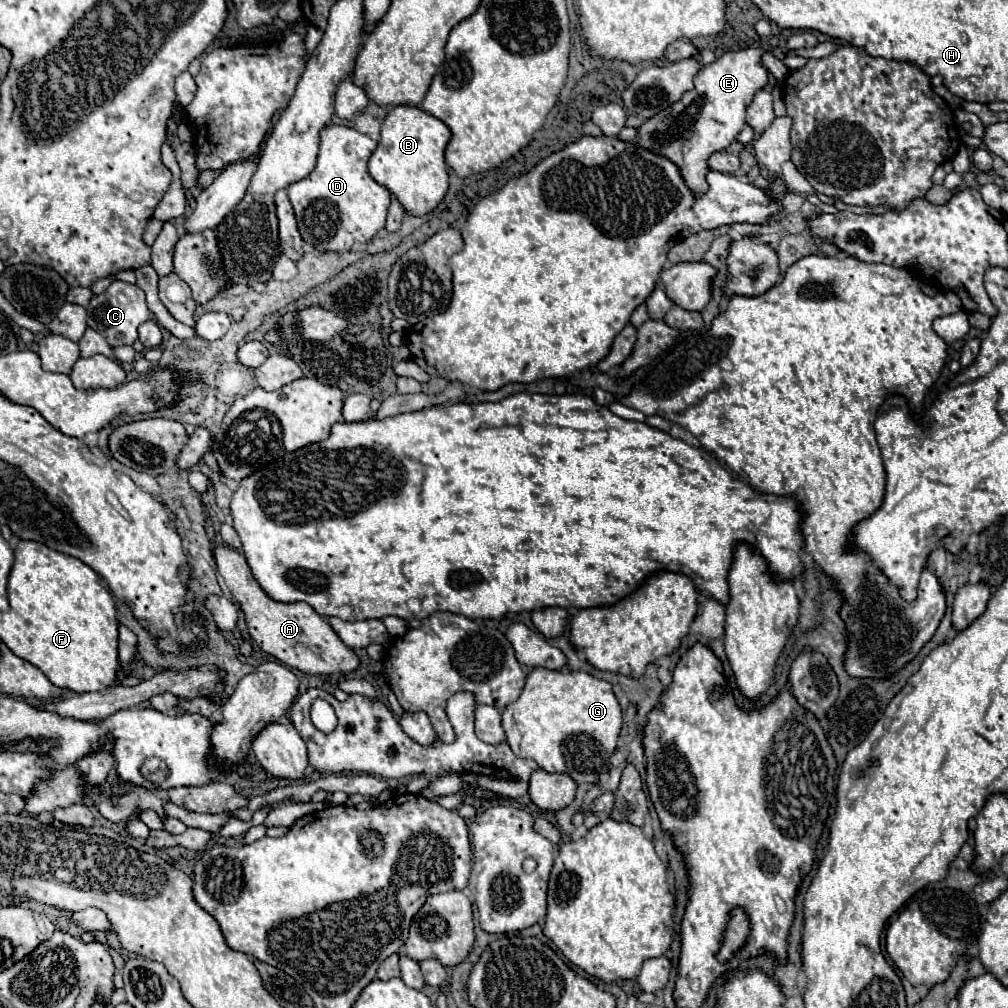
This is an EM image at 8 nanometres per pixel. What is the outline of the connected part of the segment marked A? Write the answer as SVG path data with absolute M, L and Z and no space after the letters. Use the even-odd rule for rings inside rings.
M216 544L214 548L214 558L216 558L216 568L218 574L224 578L226 586L230 588L234 600L242 608L246 616L246 624L250 630L252 640L256 644L284 662L290 668L308 672L308 674L318 674L318 676L330 676L330 674L348 674L354 672L360 666L358 656L354 654L352 648L348 648L338 634L332 630L332 626L314 612L312 606L306 602L292 602L292 604L282 604L272 600L260 584L254 580L250 566L246 564L244 556L236 550L232 550L226 544Z

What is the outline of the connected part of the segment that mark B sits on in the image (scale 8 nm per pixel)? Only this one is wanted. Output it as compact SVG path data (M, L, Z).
M406 104L392 106L392 110L384 118L378 148L374 150L368 162L370 176L378 184L388 188L400 200L406 212L422 216L434 210L448 190L444 150L450 138L452 138L450 128L442 120L424 112L422 108Z

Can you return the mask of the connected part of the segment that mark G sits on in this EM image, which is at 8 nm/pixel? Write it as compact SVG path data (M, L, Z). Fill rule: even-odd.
M534 668L520 698L502 710L502 728L516 756L534 760L546 772L564 772L578 784L598 784L616 750L622 712L608 682L588 672Z

